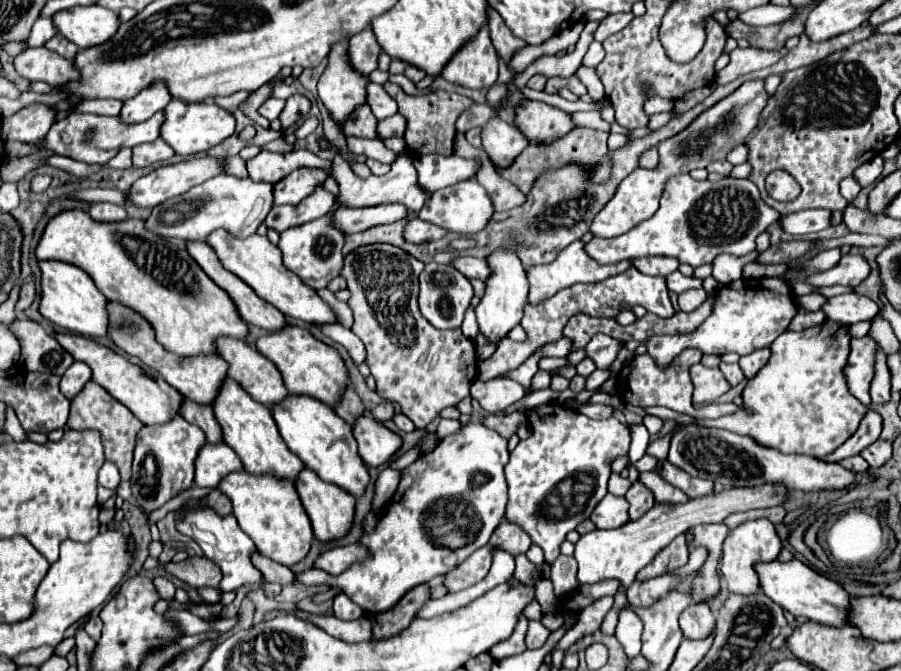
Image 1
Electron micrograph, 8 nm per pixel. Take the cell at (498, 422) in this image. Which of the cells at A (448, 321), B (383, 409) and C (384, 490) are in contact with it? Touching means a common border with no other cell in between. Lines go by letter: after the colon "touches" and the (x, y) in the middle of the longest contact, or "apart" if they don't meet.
A: apart
B: apart
C: apart

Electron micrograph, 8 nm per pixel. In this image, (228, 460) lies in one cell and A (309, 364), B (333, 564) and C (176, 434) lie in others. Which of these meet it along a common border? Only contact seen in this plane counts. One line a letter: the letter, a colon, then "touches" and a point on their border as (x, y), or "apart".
A: apart
B: apart
C: touches (194, 462)

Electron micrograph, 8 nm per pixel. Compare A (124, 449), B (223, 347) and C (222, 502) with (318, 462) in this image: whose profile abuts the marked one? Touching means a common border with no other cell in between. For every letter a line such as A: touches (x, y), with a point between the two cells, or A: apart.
A: apart
B: touches (280, 401)
C: apart

